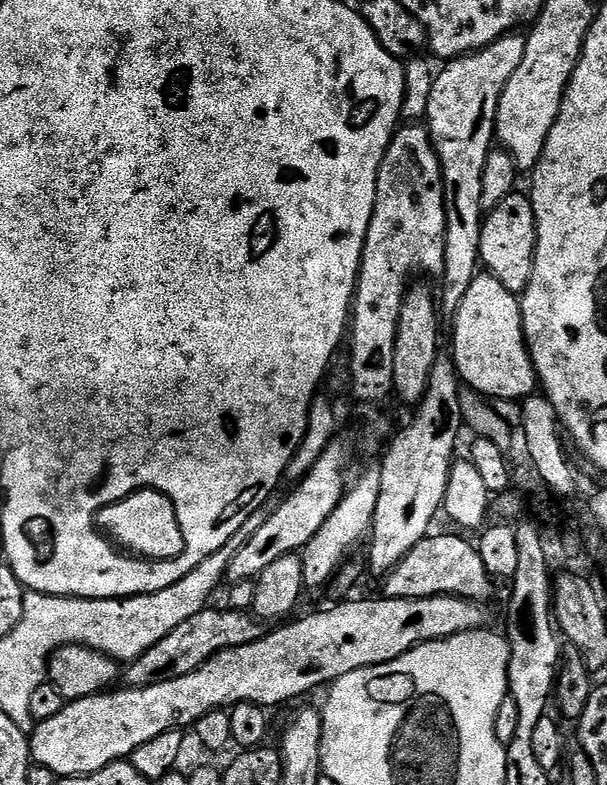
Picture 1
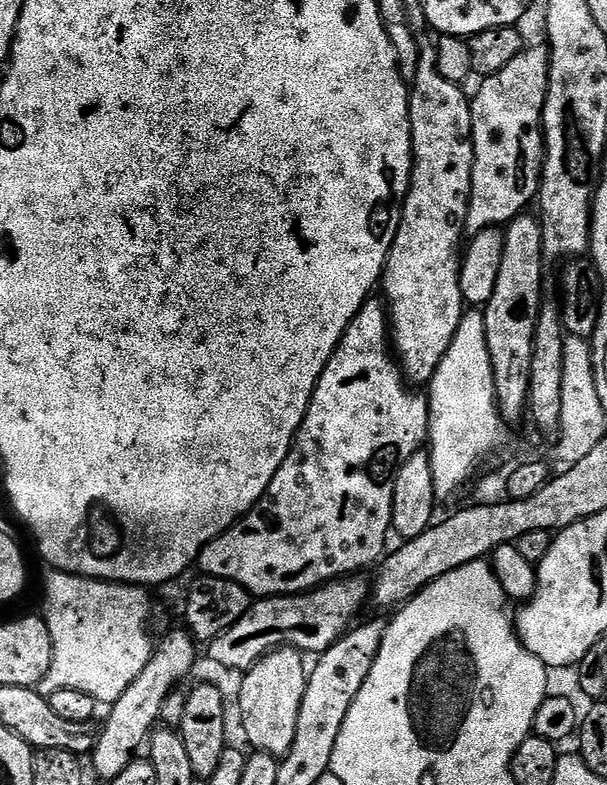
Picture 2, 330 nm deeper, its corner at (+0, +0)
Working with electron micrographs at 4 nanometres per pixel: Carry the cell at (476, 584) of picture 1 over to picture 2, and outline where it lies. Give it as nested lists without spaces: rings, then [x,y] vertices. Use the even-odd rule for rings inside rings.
[[[360,574],[330,580],[298,596],[265,596],[257,599],[210,645],[212,660],[235,674],[249,672],[260,659],[274,648],[295,648],[301,654],[325,652],[338,638],[353,627],[356,615],[370,600],[370,584]]]

